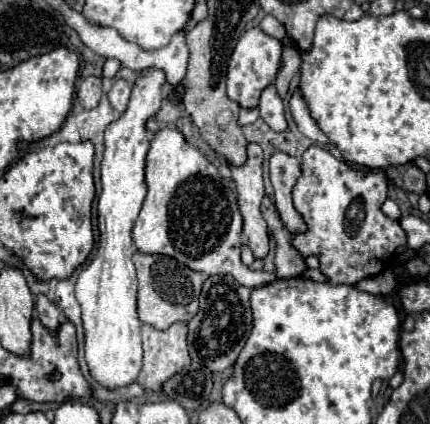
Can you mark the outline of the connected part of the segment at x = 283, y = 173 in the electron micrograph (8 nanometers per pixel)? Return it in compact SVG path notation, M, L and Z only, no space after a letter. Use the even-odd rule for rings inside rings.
M277 151L269 159L269 175L275 189L275 207L279 211L283 225L287 227L289 233L305 231L305 223L301 215L295 211L293 201L291 201L291 189L301 175L299 161L283 151Z

